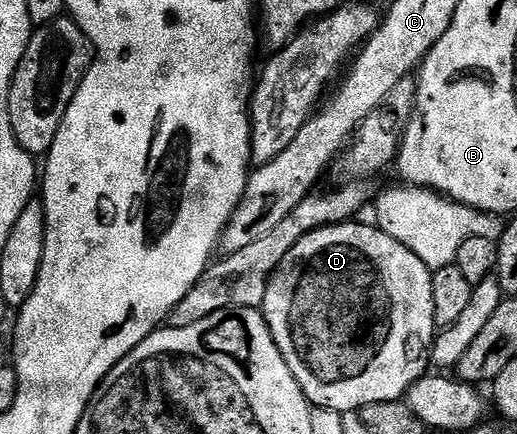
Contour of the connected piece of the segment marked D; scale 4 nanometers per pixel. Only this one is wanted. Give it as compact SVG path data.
M359 220L341 222L338 226L322 226L320 230L306 234L304 238L297 240L297 244L293 244L293 248L289 248L289 256L285 256L285 260L281 260L281 264L275 269L275 274L269 280L261 309L263 319L267 322L269 332L277 344L289 372L293 372L297 384L302 388L303 394L312 407L329 408L342 415L364 410L369 404L398 402L418 378L424 377L428 373L429 355L437 333L434 322L432 273L429 267L421 264L421 260L417 260L417 256L413 256L413 252L409 252L409 248L405 248L405 244L397 244L397 240L393 240L393 236L389 236L374 224L362 226Z

